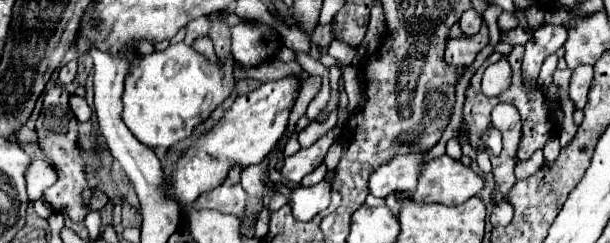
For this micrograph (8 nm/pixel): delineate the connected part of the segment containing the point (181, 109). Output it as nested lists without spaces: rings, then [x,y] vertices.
[[[170,44],[162,52],[144,56],[142,64],[126,76],[122,94],[122,120],[142,144],[170,148],[176,142],[188,138],[194,126],[208,118],[208,114],[214,110],[214,102],[218,106],[222,100],[226,100],[232,88],[234,78],[230,60],[222,62],[220,70],[192,48],[184,44]]]

